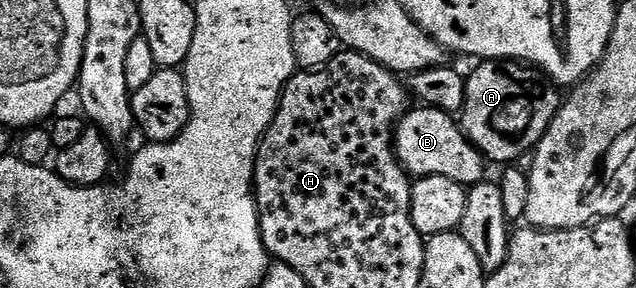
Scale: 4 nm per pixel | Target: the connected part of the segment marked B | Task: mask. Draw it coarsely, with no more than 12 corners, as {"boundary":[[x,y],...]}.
{"boundary":[[410,108],[397,122],[397,160],[414,178],[466,187],[487,162],[458,118]]}

